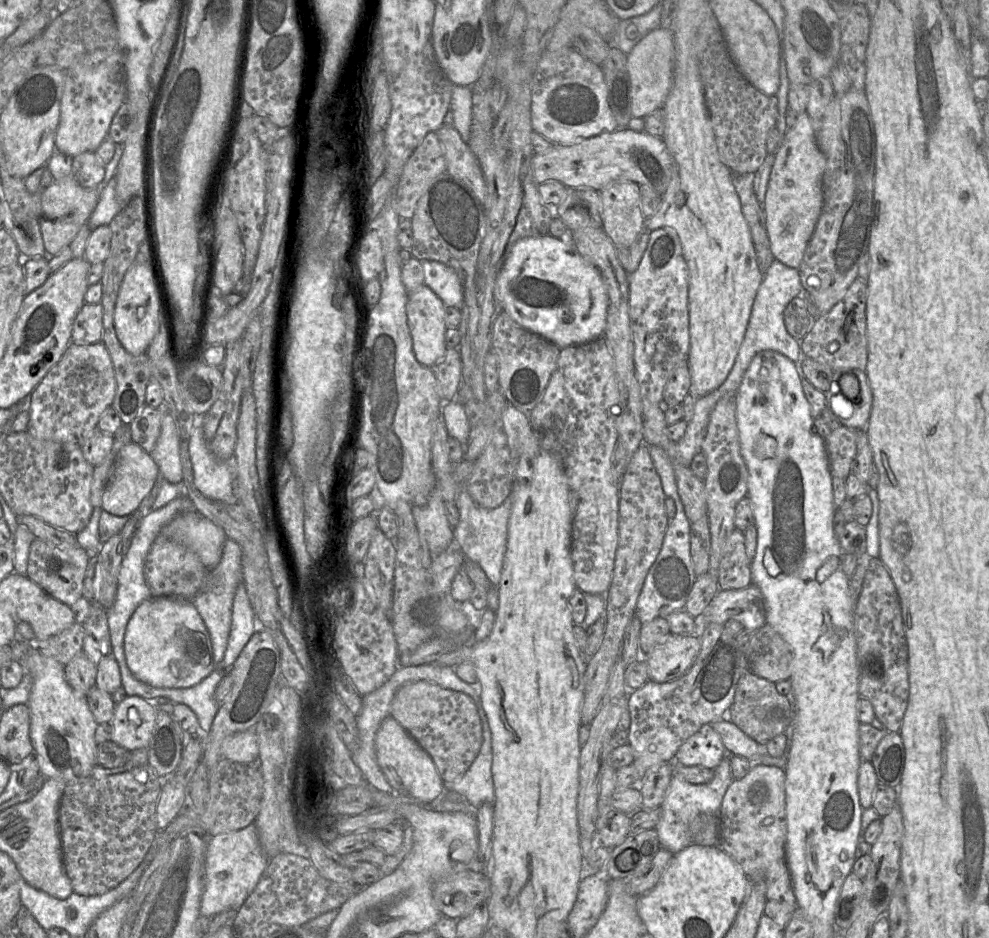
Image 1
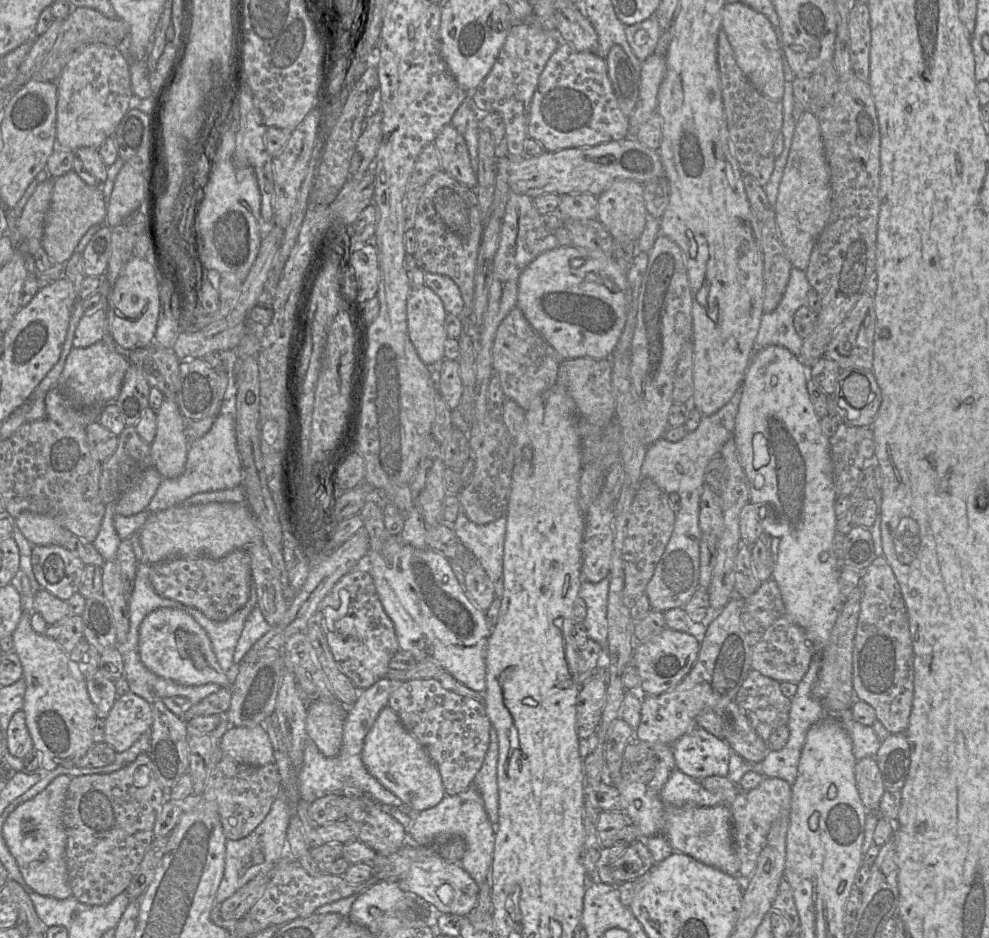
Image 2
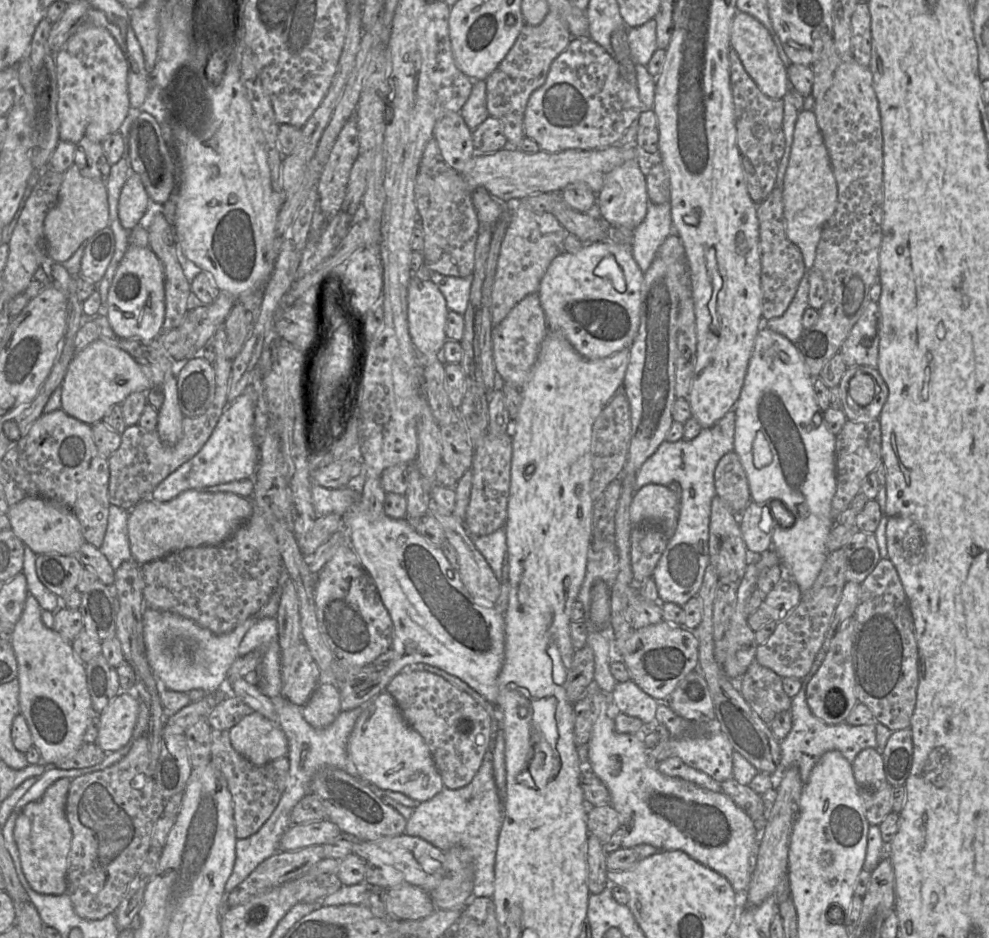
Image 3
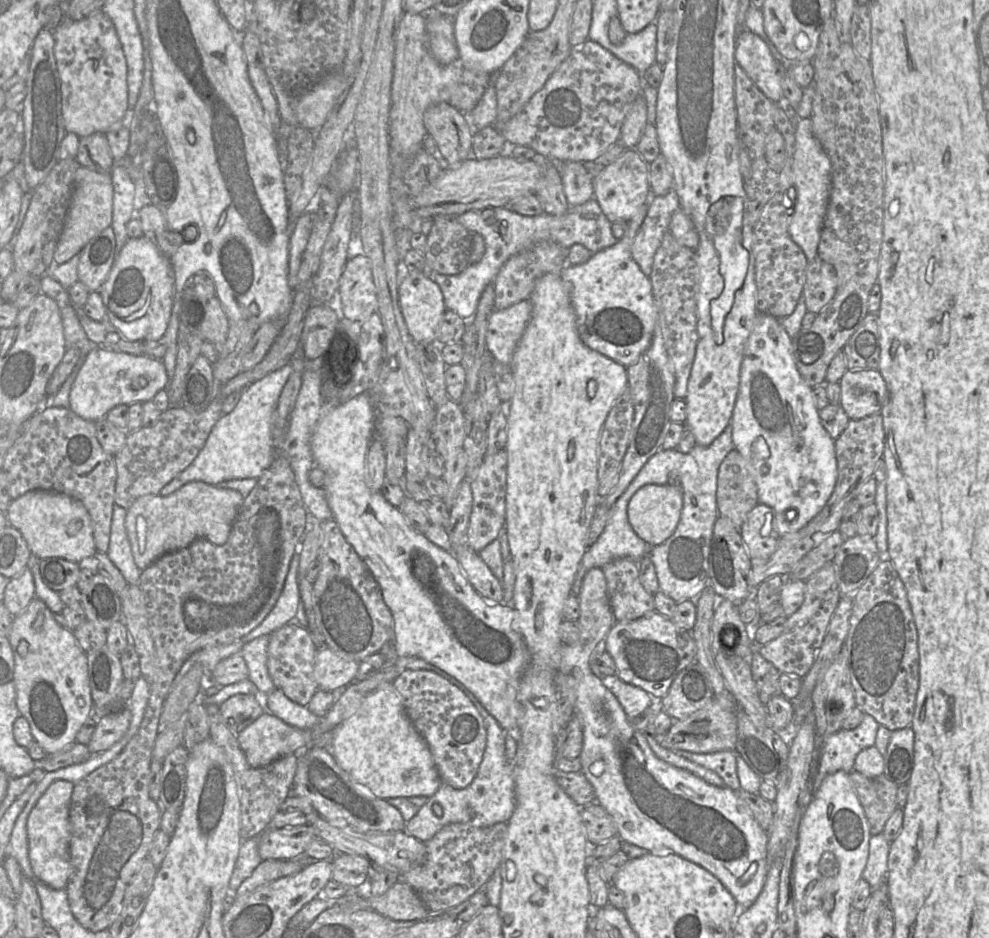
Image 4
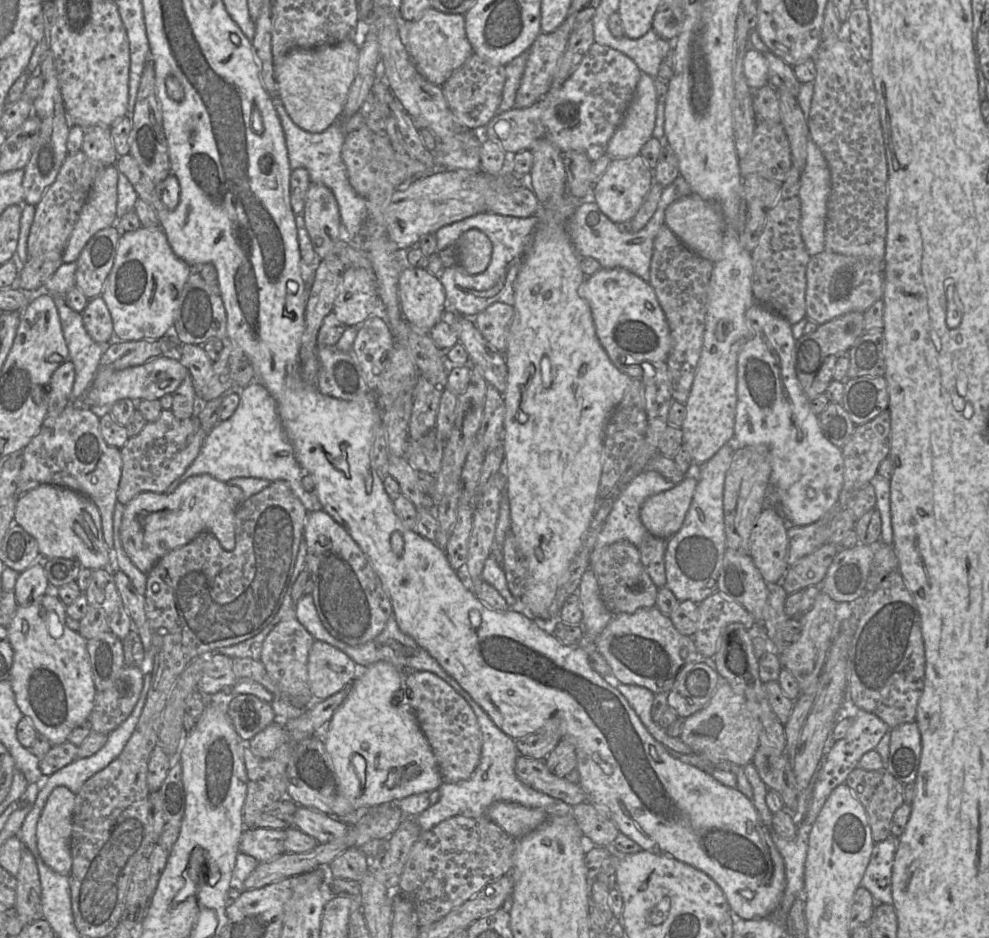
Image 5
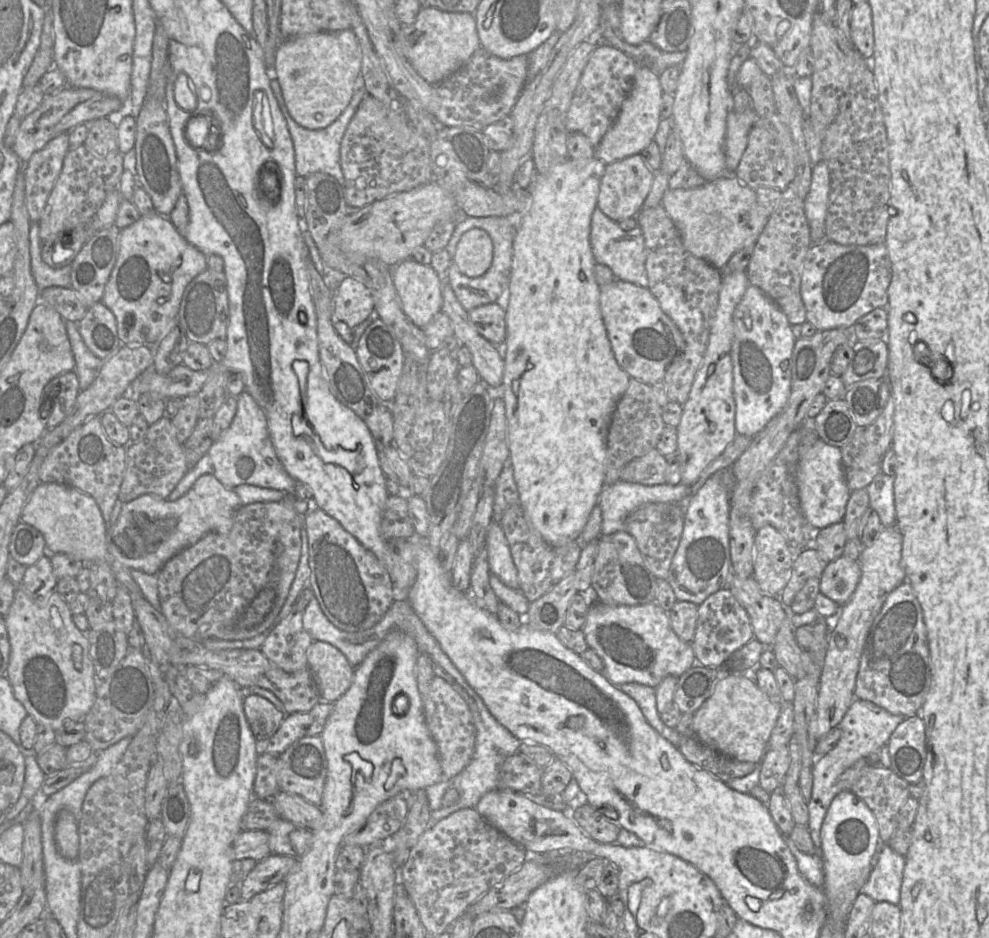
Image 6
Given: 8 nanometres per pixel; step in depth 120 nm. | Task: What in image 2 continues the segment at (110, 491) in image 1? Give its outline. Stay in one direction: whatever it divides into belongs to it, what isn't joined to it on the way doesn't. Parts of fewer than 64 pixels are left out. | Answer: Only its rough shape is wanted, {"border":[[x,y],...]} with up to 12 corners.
{"border":[[144,471],[115,502],[116,513],[146,510],[163,477]]}

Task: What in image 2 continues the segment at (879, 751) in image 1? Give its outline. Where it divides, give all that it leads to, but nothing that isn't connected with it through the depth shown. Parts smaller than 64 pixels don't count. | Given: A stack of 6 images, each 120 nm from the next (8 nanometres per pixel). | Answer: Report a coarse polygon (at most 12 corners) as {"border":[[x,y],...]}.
{"border":[[890,733],[875,759],[885,790],[901,790],[910,765],[905,733]]}

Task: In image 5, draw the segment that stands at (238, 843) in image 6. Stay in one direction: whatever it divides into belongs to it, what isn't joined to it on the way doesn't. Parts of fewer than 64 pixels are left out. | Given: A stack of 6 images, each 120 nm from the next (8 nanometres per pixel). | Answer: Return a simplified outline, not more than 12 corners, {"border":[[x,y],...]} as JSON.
{"border":[[246,828],[239,852],[268,862],[285,853],[285,829]]}

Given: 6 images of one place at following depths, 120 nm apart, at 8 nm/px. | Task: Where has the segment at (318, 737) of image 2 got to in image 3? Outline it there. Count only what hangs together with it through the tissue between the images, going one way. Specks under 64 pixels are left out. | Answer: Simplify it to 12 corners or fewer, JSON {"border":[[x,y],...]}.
{"border":[[320,683],[302,707],[318,730],[340,712],[336,683]]}

